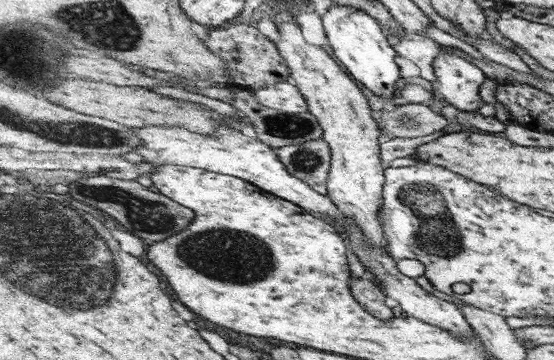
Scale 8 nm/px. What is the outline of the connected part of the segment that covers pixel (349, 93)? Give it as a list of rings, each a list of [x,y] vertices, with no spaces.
[[[297,19],[276,25],[279,40],[276,47],[284,57],[290,81],[304,95],[309,112],[316,118],[322,130],[322,139],[328,143],[331,153],[327,179],[327,196],[331,197],[342,213],[354,220],[366,234],[365,244],[387,251],[388,237],[381,223],[382,196],[384,195],[384,166],[380,160],[378,122],[372,118],[372,110],[354,80],[328,56],[321,46],[308,44],[300,30]]]

